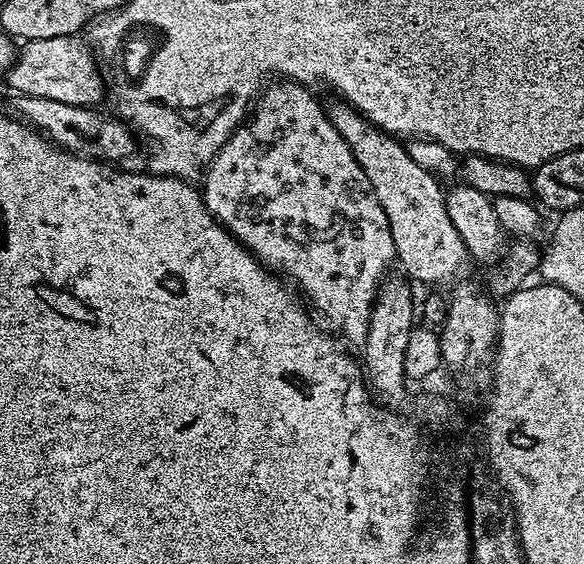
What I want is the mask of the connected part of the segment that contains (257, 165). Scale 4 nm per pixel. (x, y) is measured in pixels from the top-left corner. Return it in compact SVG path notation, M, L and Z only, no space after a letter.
M282 80L277 84L279 86L267 85L259 93L252 107L252 116L247 117L242 125L235 128L234 135L222 145L220 152L216 152L216 156L210 161L210 165L206 167L204 171L206 183L200 186L202 201L205 202L206 210L210 213L211 218L215 218L267 270L281 276L283 279L289 280L291 283L293 283L292 281L298 282L299 287L297 286L297 289L300 291L301 297L305 299L309 309L315 315L318 313L326 321L327 328L325 327L325 329L327 331L335 330L335 332L330 332L335 335L343 334L356 348L362 348L368 336L370 313L373 312L379 287L388 274L386 269L392 264L395 265L396 262L388 216L384 216L384 208L380 208L380 204L372 192L372 184L368 184L368 176L364 176L360 164L356 164L356 156L352 156L352 148L348 148L348 144L344 144L344 136L340 136L340 132L336 132L336 128L332 128L330 115L324 109L324 106L321 106L310 95L313 93L307 87L297 82Z

